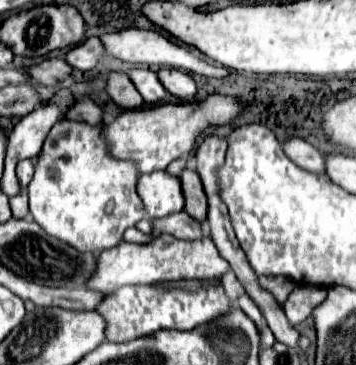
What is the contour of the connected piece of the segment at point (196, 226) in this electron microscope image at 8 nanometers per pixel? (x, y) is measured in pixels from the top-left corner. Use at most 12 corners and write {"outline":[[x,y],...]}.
{"outline":[[178,214],[154,220],[154,230],[172,234],[180,240],[206,236],[202,224]]}

